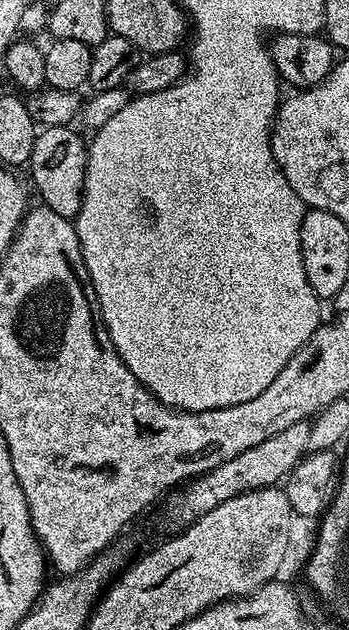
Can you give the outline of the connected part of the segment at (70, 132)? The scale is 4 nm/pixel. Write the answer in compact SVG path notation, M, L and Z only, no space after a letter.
M73 126L69 127L42 127L36 137L36 145L32 145L32 157L28 164L28 172L34 178L34 187L38 190L41 202L52 213L60 213L60 217L73 221L78 215L78 210L82 204L82 194L84 193L84 177L86 176L86 153L88 150L87 140L81 139L74 132Z

